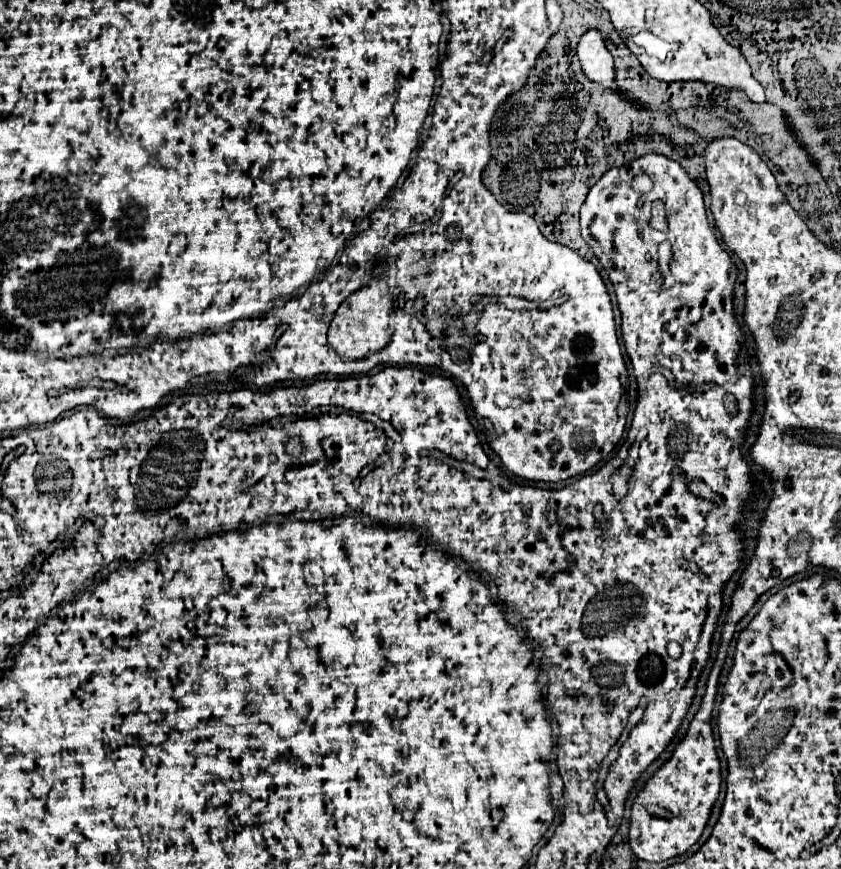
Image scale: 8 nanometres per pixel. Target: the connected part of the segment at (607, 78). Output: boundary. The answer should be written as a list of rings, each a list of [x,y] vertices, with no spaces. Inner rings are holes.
[[[596,27],[588,29],[582,35],[582,41],[578,41],[576,57],[582,65],[584,75],[590,81],[600,83],[602,87],[612,87],[614,61],[612,61],[612,55],[608,53],[608,49],[604,45],[604,39],[602,39],[602,35]]]

